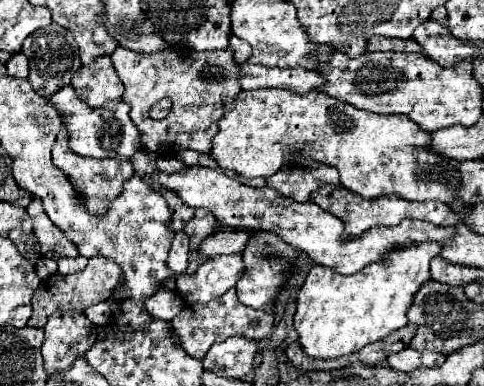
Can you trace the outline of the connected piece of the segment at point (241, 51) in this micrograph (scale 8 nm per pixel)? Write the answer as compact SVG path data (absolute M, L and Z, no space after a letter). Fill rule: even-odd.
M230 37L230 49L232 49L232 53L234 53L234 61L236 63L244 63L244 61L248 61L248 57L250 57L250 47L248 47L248 43L244 43L242 39L238 39L238 37Z

